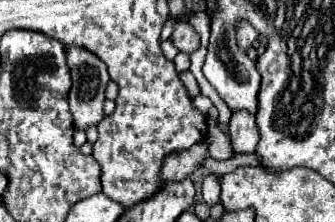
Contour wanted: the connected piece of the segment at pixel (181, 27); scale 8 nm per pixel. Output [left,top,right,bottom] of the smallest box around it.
[170,20,200,54]

